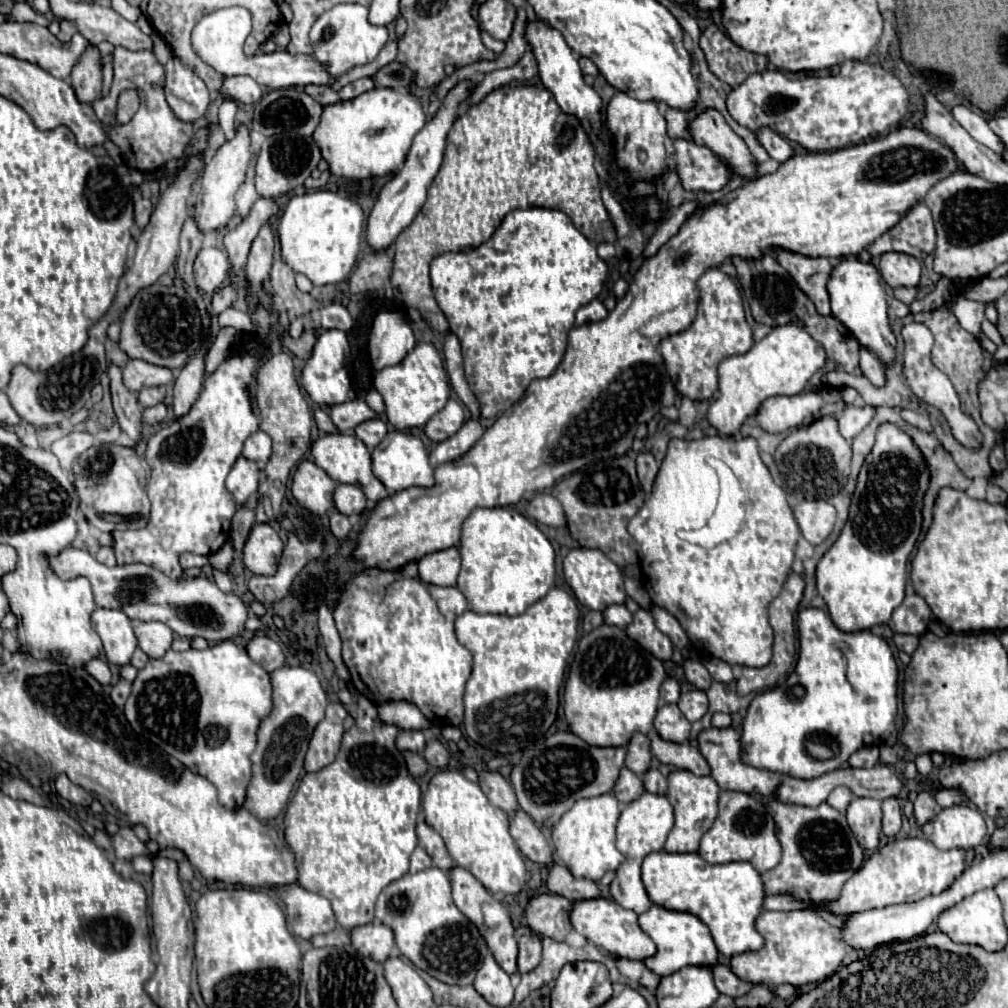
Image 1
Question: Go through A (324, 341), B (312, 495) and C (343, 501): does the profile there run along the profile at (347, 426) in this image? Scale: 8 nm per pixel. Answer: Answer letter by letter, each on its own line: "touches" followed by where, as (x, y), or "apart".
A: touches (337, 403)
B: apart
C: apart

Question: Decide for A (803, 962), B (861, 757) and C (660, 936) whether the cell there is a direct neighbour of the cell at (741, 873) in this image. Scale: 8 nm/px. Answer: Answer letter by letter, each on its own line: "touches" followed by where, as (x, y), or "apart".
A: touches (758, 933)
B: apart
C: touches (696, 917)

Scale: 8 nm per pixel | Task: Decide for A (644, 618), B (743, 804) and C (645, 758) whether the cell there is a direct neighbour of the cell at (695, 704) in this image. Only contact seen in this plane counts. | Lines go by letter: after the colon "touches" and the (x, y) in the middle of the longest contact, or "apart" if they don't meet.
A: apart
B: apart
C: apart

